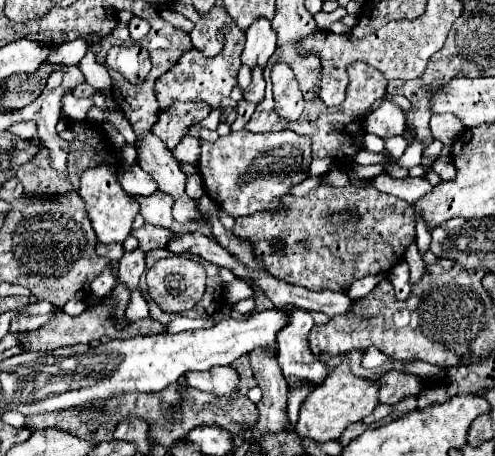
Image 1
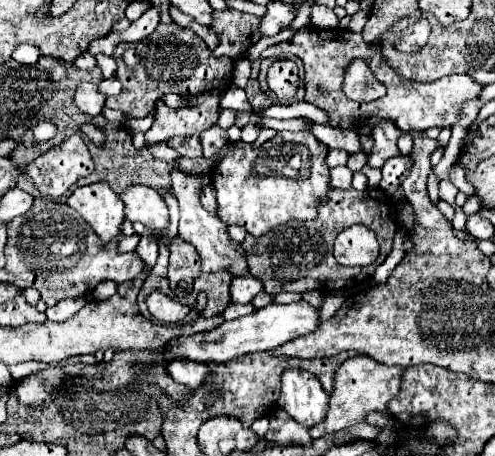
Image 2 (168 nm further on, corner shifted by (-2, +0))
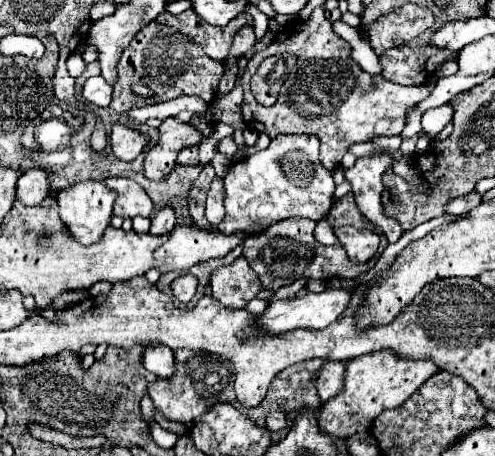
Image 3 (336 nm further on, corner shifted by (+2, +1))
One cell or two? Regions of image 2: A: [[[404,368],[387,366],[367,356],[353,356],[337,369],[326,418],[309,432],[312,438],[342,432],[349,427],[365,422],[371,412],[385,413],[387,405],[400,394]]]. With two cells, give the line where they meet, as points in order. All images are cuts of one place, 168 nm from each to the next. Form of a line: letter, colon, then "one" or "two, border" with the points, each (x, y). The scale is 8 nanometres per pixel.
A: one

